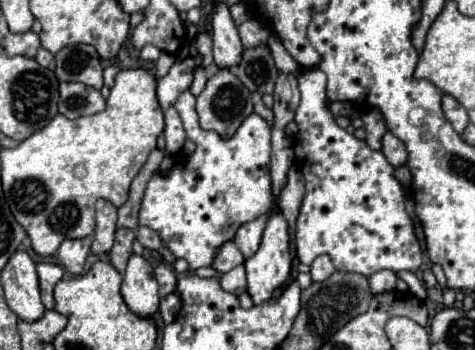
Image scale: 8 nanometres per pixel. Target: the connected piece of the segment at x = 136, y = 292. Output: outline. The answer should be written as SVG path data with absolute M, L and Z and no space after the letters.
M131 255L123 275L121 295L129 309L141 317L151 317L159 309L157 281L151 263L141 255Z

